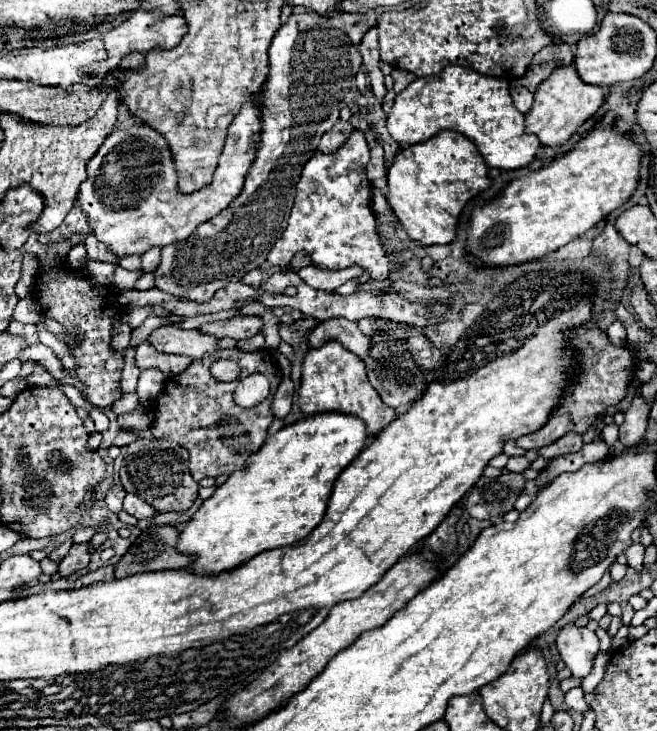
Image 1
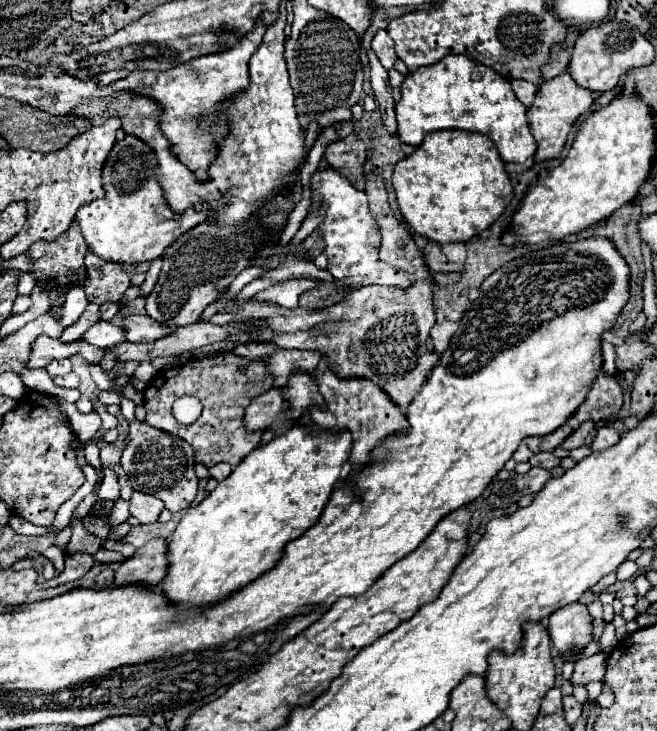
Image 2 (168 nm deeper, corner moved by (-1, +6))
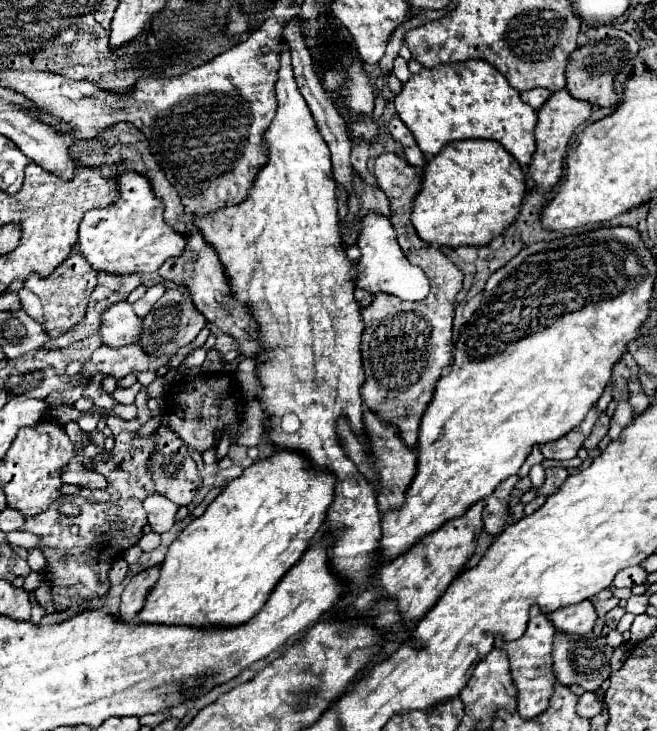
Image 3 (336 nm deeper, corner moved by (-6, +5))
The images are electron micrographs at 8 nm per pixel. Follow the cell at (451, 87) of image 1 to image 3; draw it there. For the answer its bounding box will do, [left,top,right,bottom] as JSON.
[394,60,536,164]

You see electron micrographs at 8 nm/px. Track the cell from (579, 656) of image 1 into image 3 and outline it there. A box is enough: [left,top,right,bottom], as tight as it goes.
[550,600,598,636]

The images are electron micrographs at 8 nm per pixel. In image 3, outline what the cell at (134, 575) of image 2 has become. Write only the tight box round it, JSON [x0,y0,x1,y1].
[120,566,160,622]

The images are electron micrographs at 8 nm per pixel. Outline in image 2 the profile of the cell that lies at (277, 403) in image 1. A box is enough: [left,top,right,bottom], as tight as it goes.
[245,389,285,431]

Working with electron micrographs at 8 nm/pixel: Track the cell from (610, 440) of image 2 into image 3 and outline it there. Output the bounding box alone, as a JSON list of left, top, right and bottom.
[608,402,632,440]

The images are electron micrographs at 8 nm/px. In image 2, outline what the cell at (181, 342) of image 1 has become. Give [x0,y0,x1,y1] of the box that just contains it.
[123,315,175,343]

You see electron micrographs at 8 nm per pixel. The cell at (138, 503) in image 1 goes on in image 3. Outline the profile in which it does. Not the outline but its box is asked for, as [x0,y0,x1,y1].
[144,494,178,534]

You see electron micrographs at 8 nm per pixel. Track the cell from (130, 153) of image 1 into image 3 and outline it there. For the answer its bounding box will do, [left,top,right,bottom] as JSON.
[80,170,188,274]

